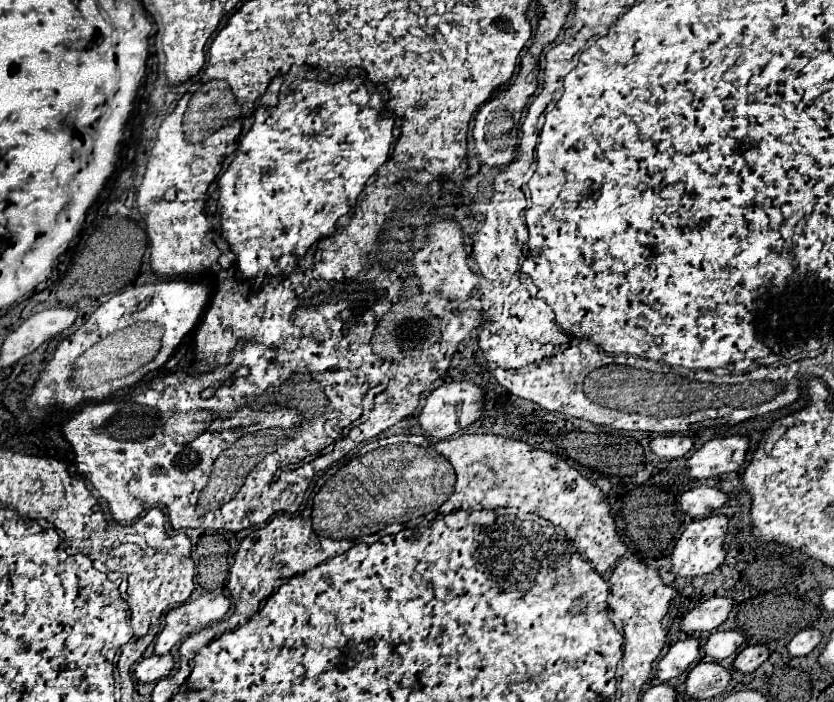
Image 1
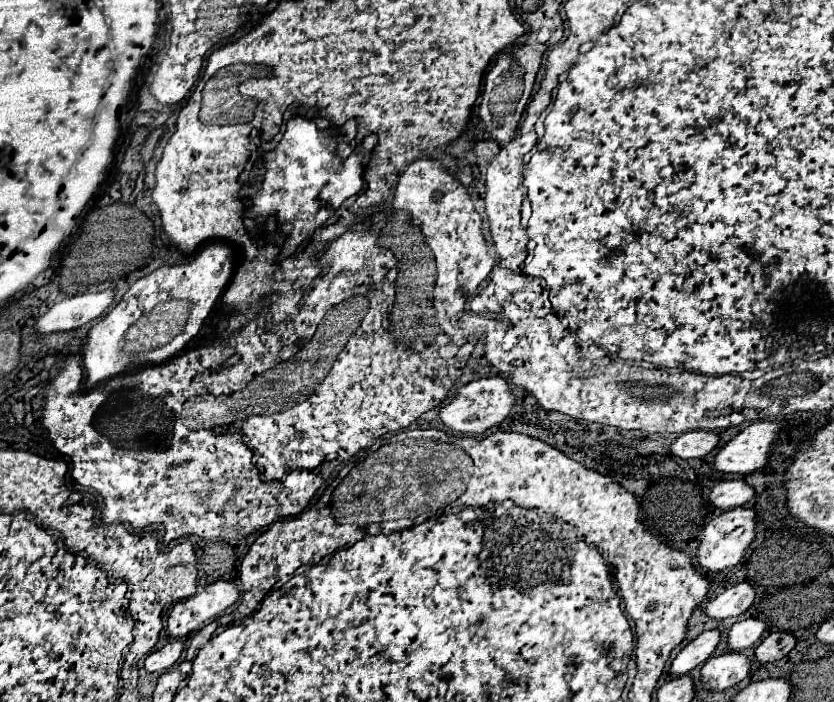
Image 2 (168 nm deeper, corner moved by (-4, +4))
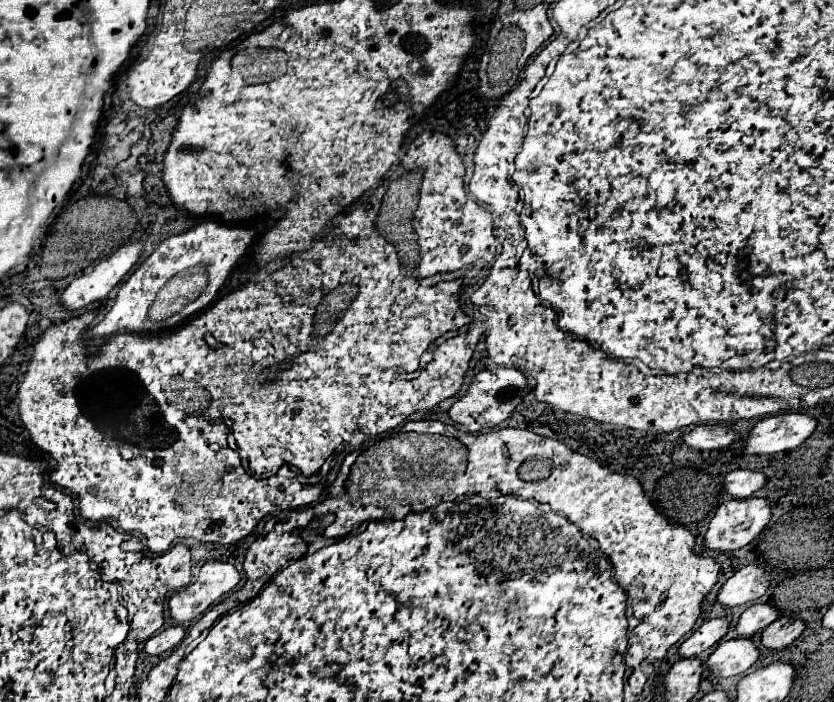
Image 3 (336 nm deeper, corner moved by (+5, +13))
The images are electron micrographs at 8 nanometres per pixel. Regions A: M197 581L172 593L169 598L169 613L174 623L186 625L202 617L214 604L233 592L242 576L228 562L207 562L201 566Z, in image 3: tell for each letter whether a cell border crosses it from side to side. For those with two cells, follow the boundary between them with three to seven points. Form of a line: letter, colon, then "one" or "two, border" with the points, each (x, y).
A: one

